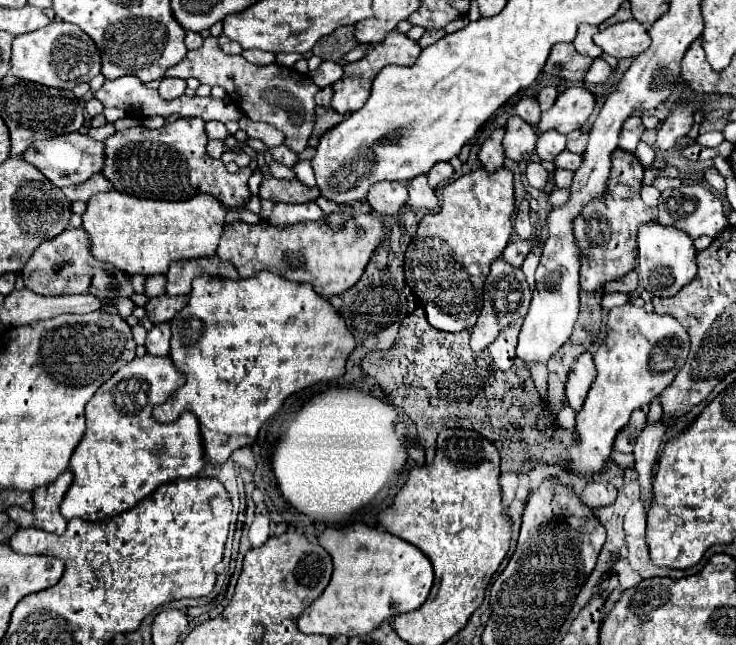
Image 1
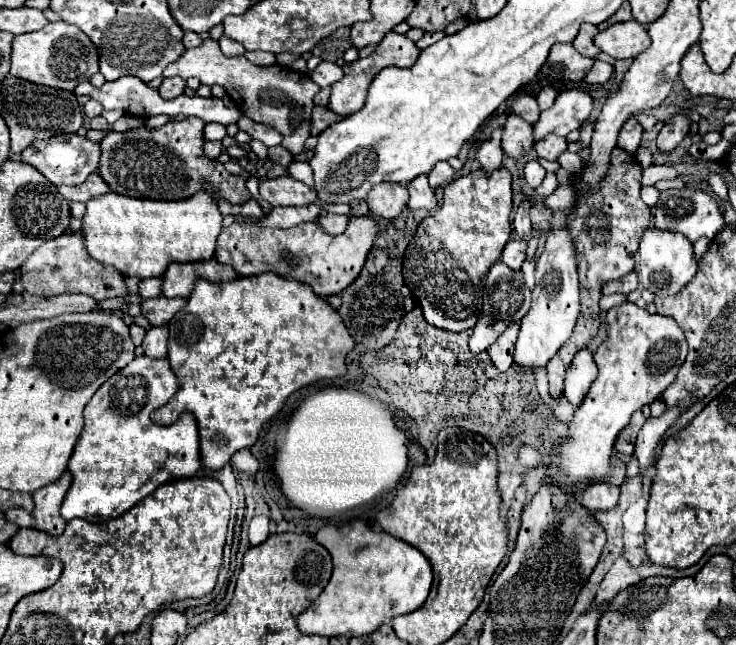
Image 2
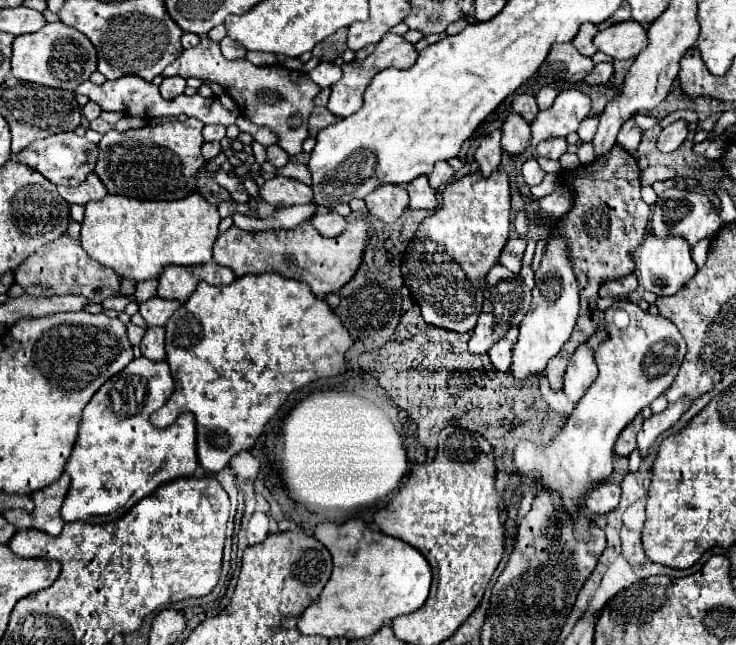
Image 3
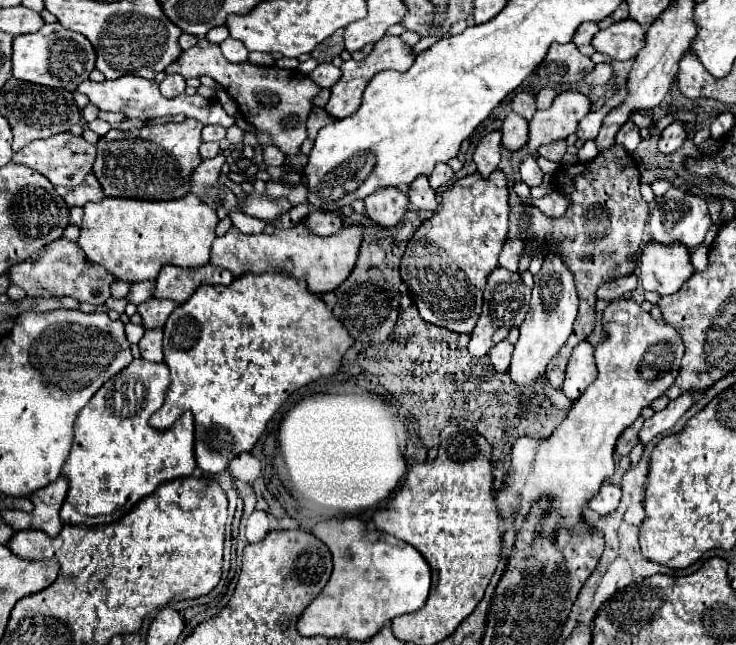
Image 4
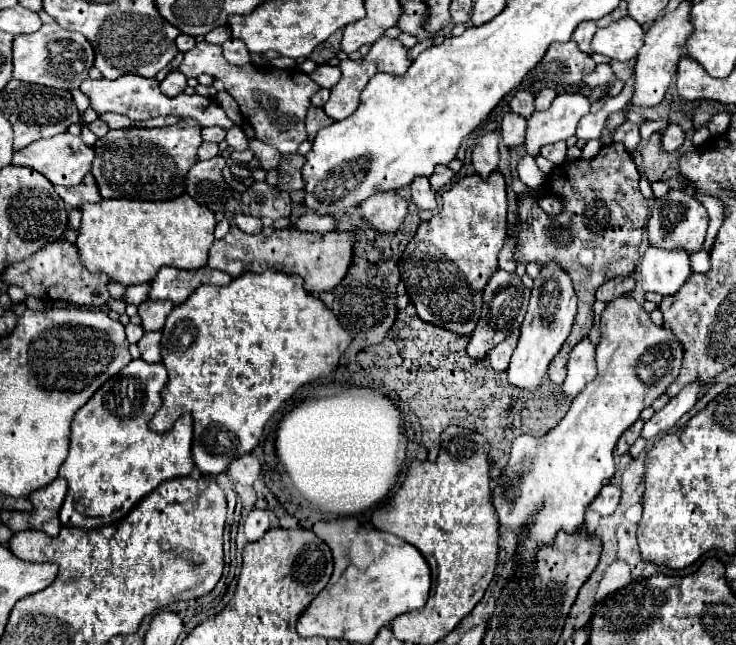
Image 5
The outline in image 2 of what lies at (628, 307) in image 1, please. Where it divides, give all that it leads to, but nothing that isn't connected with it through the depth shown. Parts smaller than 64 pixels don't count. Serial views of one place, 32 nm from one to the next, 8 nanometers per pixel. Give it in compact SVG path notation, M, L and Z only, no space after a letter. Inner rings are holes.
M632 302L614 306L606 314L608 338L594 354L598 378L592 382L584 402L574 414L570 436L550 456L552 484L574 494L576 482L602 480L610 472L610 456L618 432L630 422L632 414L652 404L676 378L686 360L688 342L674 318L650 314Z

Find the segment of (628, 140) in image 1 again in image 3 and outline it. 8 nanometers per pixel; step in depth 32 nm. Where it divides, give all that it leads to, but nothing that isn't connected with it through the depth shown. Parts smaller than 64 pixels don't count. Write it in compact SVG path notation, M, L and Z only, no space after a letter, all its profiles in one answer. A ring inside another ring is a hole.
M630 118L624 124L624 128L620 128L620 132L618 132L618 146L622 146L626 152L634 154L640 144L640 136L642 136L642 130L636 126L634 118Z

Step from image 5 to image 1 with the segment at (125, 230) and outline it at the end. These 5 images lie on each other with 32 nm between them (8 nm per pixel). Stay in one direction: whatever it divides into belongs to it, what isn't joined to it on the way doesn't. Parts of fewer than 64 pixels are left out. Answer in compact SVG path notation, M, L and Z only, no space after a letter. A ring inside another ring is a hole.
M110 190L92 196L82 218L84 230L90 234L92 254L98 260L116 264L116 268L130 276L152 276L166 274L174 260L214 256L224 232L226 210L222 202L210 194L200 194L184 202L166 202L134 198L118 190Z

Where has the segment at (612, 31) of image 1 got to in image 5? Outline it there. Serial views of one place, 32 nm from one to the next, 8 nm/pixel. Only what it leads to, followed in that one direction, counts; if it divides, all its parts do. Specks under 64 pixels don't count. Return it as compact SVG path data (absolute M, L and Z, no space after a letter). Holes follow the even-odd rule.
M630 16L610 24L608 28L600 28L592 38L594 52L620 62L632 60L642 48L642 44L644 44L644 30Z

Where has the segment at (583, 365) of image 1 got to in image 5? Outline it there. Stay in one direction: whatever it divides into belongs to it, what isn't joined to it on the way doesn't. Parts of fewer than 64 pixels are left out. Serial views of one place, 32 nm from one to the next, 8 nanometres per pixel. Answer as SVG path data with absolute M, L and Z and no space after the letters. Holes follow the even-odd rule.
M588 338L578 342L570 352L568 360L568 376L562 384L562 390L568 398L578 396L588 382L596 378L596 360L594 360L594 346Z

